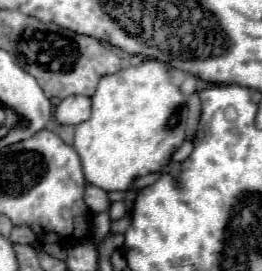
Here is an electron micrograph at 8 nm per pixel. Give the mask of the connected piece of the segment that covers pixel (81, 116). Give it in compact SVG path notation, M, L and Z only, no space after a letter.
M84 95L66 97L54 109L54 117L60 125L78 125L90 119L90 97L84 97Z

